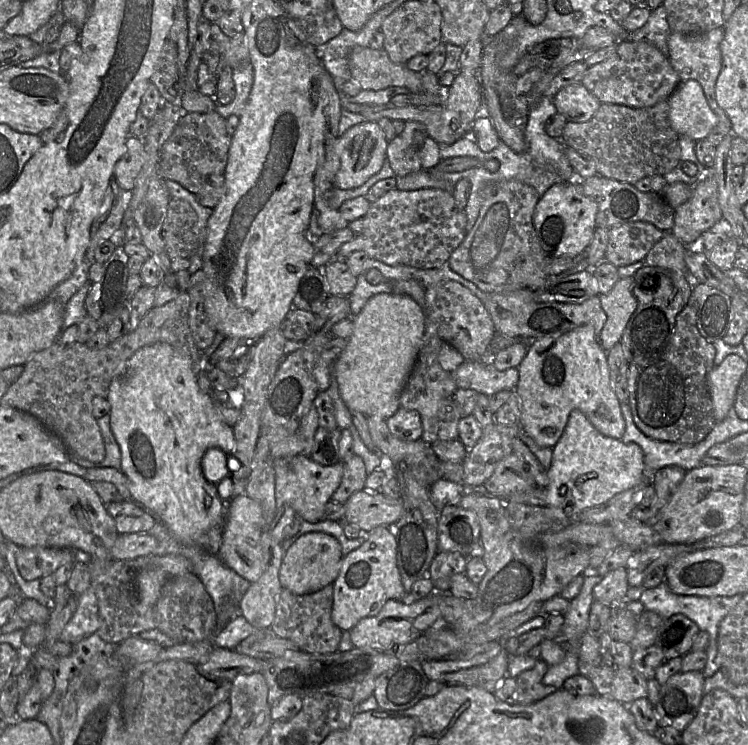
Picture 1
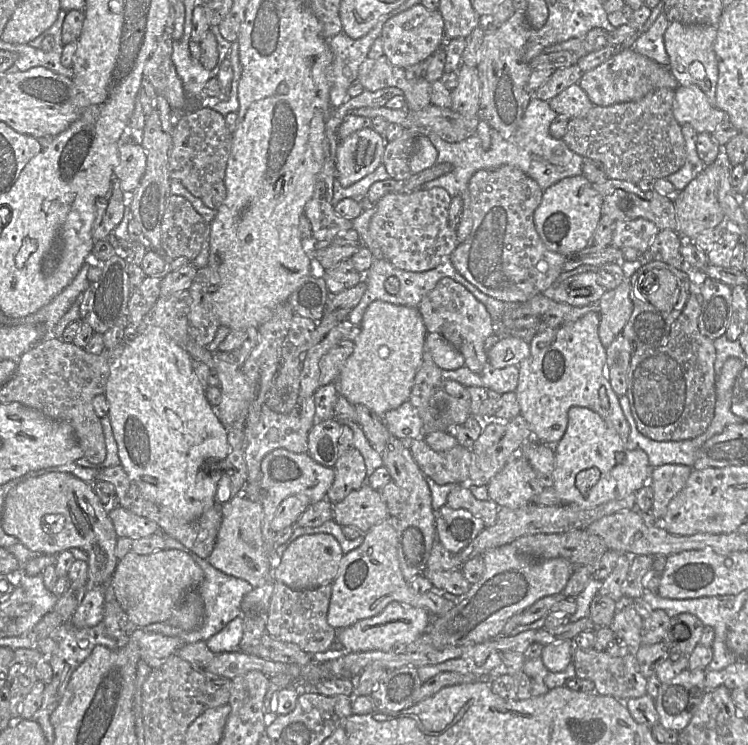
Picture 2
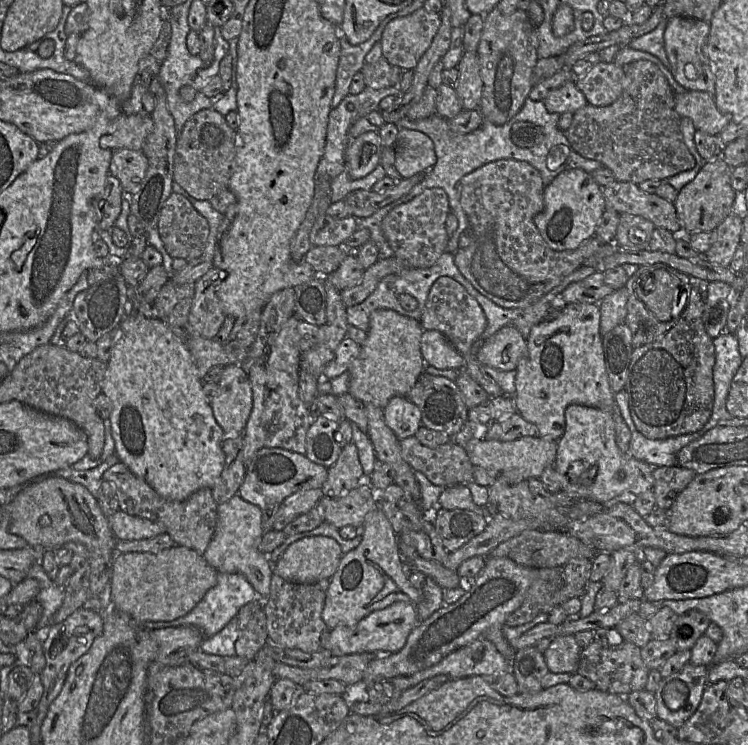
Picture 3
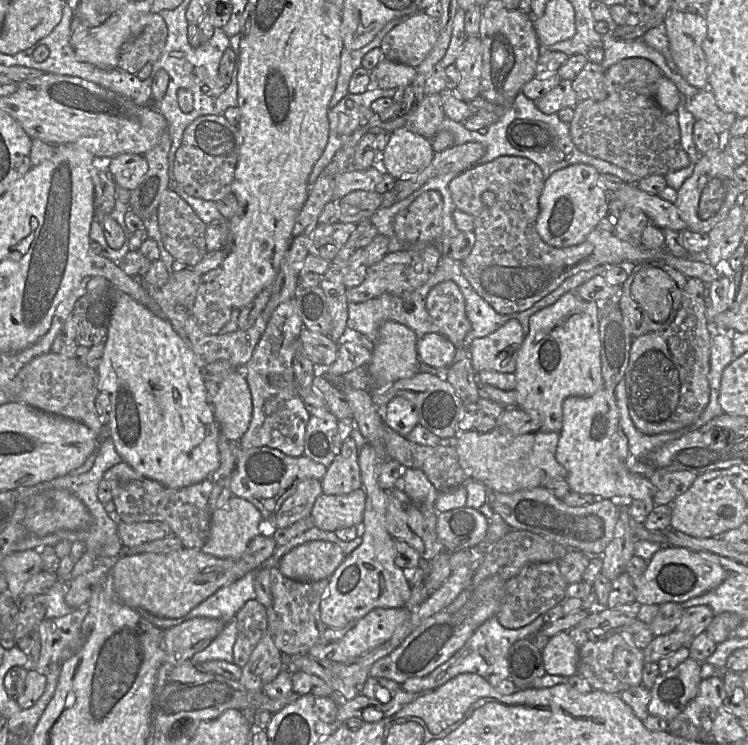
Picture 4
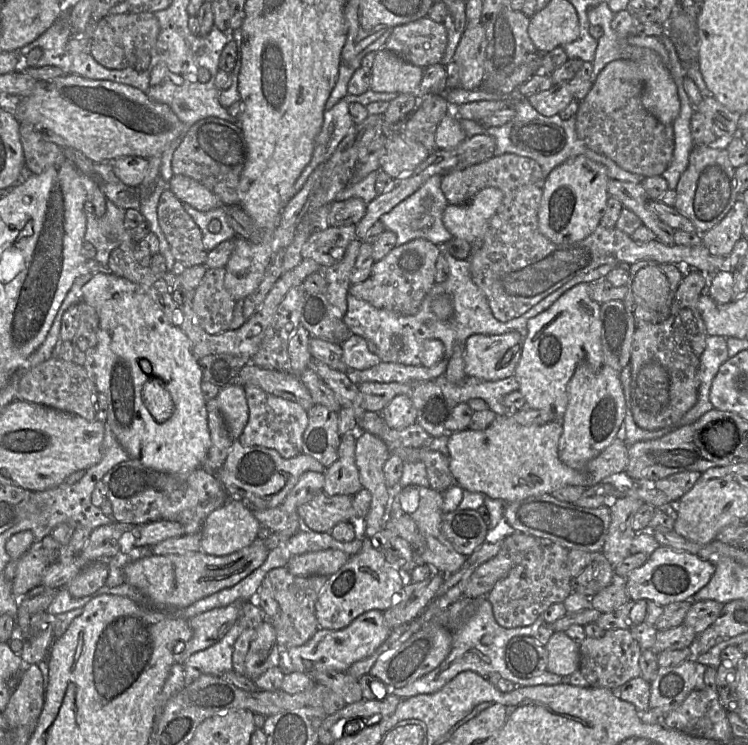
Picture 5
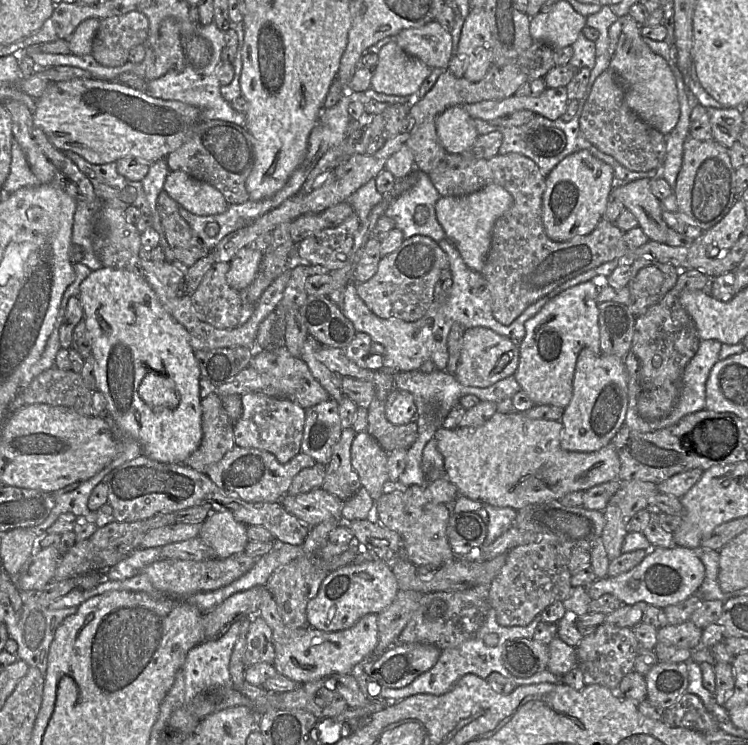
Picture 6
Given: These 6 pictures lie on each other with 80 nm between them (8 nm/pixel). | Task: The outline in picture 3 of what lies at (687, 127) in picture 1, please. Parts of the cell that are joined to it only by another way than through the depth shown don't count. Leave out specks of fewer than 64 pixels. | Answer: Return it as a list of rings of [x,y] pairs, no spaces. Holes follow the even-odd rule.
[[[687,90],[676,94],[675,110],[680,117],[690,118],[697,130],[709,135],[718,135],[732,121],[731,115],[717,109],[714,96],[705,91]]]

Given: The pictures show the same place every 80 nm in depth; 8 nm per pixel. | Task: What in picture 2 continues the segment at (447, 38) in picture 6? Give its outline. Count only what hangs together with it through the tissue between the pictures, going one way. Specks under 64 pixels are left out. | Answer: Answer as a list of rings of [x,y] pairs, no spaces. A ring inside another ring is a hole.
[[[421,3],[391,17],[382,28],[383,52],[390,63],[396,67],[425,62],[444,45],[444,21],[438,10],[428,10]]]

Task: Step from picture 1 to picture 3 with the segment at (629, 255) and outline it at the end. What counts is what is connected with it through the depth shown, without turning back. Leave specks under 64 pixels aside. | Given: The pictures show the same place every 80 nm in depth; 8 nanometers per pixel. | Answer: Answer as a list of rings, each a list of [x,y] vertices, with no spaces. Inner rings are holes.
[[[620,214],[614,241],[631,249],[648,249],[655,225],[639,215]]]

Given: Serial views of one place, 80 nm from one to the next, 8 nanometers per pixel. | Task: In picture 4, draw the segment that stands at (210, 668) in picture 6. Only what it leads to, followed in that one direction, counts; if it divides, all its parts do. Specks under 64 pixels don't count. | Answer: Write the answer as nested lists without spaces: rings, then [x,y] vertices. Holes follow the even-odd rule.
[[[234,618],[224,626],[219,635],[206,648],[193,655],[191,662],[196,666],[210,660],[233,662],[233,646],[237,632],[237,622]]]

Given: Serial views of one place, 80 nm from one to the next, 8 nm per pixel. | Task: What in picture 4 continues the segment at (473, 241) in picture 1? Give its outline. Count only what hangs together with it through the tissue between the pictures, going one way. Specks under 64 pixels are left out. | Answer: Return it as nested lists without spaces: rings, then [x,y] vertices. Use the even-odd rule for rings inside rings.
[[[499,156],[496,159],[484,163],[484,164],[476,164],[469,169],[458,173],[456,177],[454,177],[451,182],[449,183],[449,189],[451,192],[451,196],[453,199],[453,202],[456,206],[456,209],[465,212],[469,215],[471,215],[474,218],[474,233],[475,233],[475,245],[469,254],[467,258],[465,258],[461,262],[461,269],[462,273],[465,276],[465,278],[469,281],[473,289],[482,297],[484,298],[490,306],[499,314],[502,315],[509,315],[512,313],[522,312],[530,307],[532,307],[536,302],[550,294],[552,291],[554,291],[556,288],[558,288],[563,281],[565,281],[567,278],[577,274],[580,271],[587,271],[591,270],[597,266],[612,266],[612,265],[619,265],[622,262],[631,262],[631,263],[641,263],[643,261],[659,261],[659,255],[661,255],[663,250],[649,250],[645,248],[643,245],[635,246],[628,242],[620,240],[614,232],[608,232],[605,230],[600,230],[598,228],[595,228],[583,241],[582,243],[570,246],[566,248],[555,248],[543,241],[541,236],[536,231],[536,220],[539,215],[540,211],[540,197],[542,195],[543,189],[544,189],[544,176],[543,172],[540,169],[540,167],[535,164],[533,161],[523,158],[523,157],[517,157],[517,156]],[[485,191],[491,191],[495,194],[495,203],[488,207],[484,205],[484,203],[481,200],[481,196]]]

